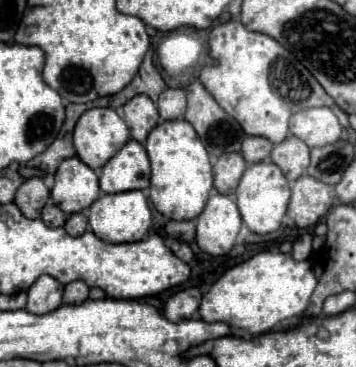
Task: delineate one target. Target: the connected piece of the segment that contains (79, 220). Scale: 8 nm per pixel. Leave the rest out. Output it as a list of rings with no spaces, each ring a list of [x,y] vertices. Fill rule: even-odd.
[[[78,212],[78,214],[70,214],[66,224],[64,224],[64,230],[70,234],[70,236],[80,236],[88,230],[88,218],[84,212]]]

